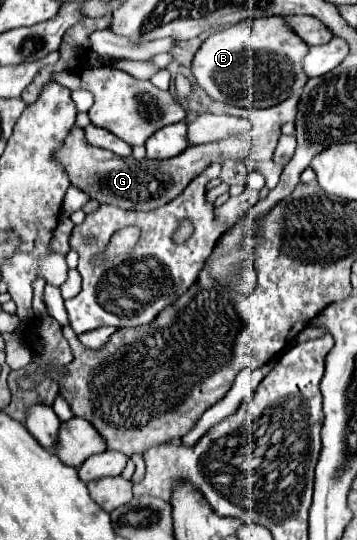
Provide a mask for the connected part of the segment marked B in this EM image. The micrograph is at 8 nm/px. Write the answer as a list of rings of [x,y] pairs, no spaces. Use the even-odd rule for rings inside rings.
[[[267,16],[267,18],[249,18],[241,20],[229,28],[223,28],[211,34],[199,48],[193,60],[193,76],[197,84],[219,102],[229,102],[231,106],[245,108],[269,108],[293,96],[293,92],[301,92],[305,82],[309,80],[303,72],[303,56],[309,52],[309,46],[295,36],[283,16]]]

